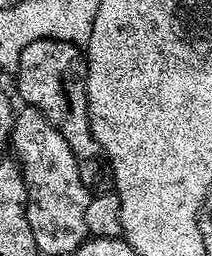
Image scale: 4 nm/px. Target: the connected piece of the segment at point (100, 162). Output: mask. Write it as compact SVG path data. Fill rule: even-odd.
M46 38L33 40L25 52L21 52L19 69L19 94L26 105L37 108L65 136L69 148L73 148L79 162L81 180L87 185L92 195L106 194L115 185L111 175L111 163L103 155L93 132L89 128L89 108L87 107L87 63L80 47L72 42L62 42Z

